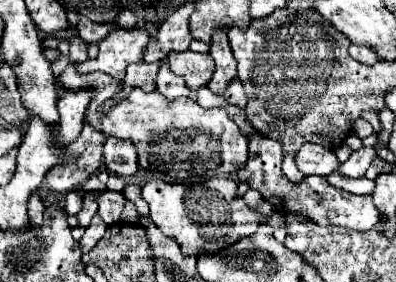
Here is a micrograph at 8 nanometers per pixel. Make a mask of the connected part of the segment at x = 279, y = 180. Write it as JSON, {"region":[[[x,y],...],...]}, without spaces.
{"region":[[[207,86],[197,90],[197,104],[203,108],[217,108],[217,106],[223,108],[229,114],[229,118],[233,118],[233,122],[239,126],[241,134],[245,134],[245,138],[249,138],[249,162],[237,172],[237,180],[245,182],[245,184],[249,184],[249,188],[257,190],[263,196],[263,200],[273,204],[275,212],[301,214],[301,216],[317,222],[319,226],[335,224],[335,226],[345,226],[345,228],[353,228],[353,230],[375,228],[375,224],[379,222],[379,210],[373,206],[373,200],[369,194],[367,196],[349,194],[345,190],[331,186],[323,176],[307,176],[301,184],[289,182],[281,170],[283,146],[277,140],[257,134],[257,130],[253,130],[253,126],[249,126],[249,120],[245,118],[245,112],[239,106],[225,102],[223,96],[215,96]]]}

